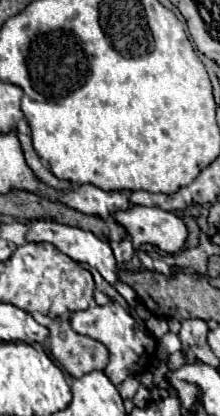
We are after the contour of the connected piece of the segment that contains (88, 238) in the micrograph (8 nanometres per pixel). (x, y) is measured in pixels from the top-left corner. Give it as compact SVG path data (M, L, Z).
M33 221L31 231L27 233L27 241L51 243L73 261L97 269L109 285L117 283L117 261L109 241L103 241L89 231L55 221Z

